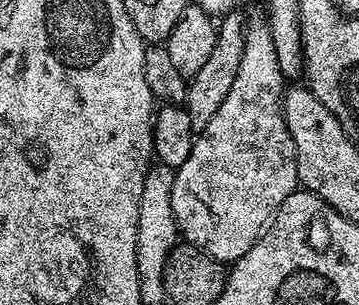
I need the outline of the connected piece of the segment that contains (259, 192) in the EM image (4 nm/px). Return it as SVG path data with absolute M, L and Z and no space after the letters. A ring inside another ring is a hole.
M260 19L247 26L244 34L242 63L238 63L238 75L222 107L214 111L214 119L199 130L192 142L192 154L186 163L176 170L172 206L179 236L187 244L196 245L206 255L225 263L237 261L263 235L271 225L276 212L286 199L298 189L298 167L294 139L284 122L282 94L286 78L278 67L278 55L274 55L274 39L270 39L267 20Z

